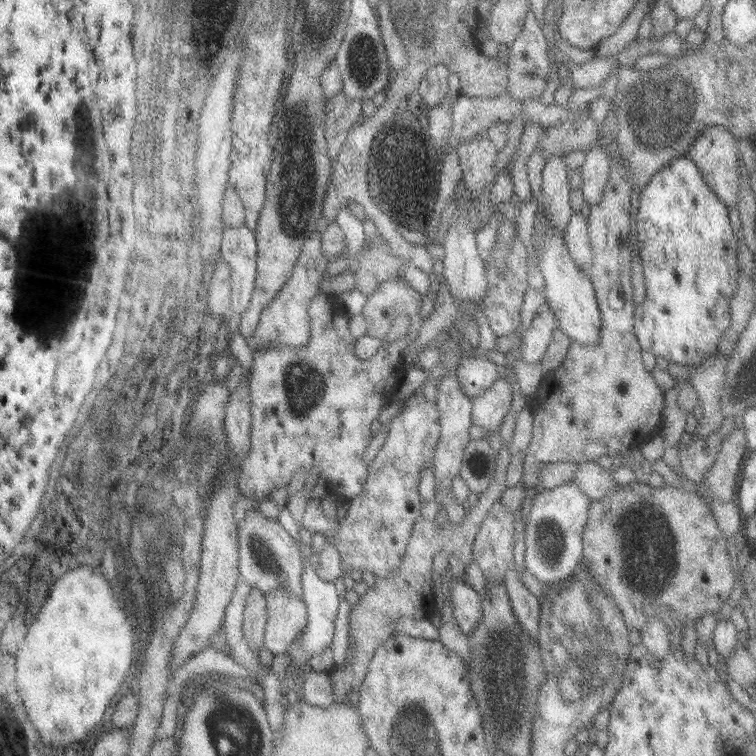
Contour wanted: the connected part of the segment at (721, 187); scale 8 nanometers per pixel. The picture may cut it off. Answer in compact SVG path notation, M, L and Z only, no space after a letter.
M711 125L691 144L685 156L695 163L695 167L701 173L701 180L705 181L709 190L719 198L719 202L722 202L727 208L735 206L737 194L739 194L739 153L734 136L725 128Z

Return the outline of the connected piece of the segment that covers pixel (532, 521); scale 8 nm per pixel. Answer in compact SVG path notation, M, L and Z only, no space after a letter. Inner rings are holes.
M569 481L550 490L538 489L537 494L533 496L524 525L524 546L526 550L523 553L523 566L540 583L559 583L577 573L577 567L579 567L579 562L582 560L582 534L587 520L589 502L589 498Z

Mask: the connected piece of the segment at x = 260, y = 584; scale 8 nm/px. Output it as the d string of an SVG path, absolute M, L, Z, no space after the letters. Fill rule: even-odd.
M247 509L236 524L238 542L238 576L247 586L265 594L273 589L289 589L293 595L302 599L301 571L303 561L311 554L311 547L299 544L279 526L275 519L263 517L257 509Z

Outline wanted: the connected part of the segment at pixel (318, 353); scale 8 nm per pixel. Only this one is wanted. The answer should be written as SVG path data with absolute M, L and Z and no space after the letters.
M317 288L317 293L313 295L311 301L309 301L307 315L310 322L310 338L304 346L299 346L293 350L288 350L288 348L282 348L281 346L268 346L268 348L256 350L256 352L252 354L251 367L248 371L248 398L250 401L249 449L247 449L247 453L245 453L245 457L243 457L243 462L240 464L240 476L237 480L239 496L249 500L265 500L275 489L283 488L288 485L295 469L303 468L307 472L314 467L317 467L319 473L327 476L327 481L325 482L326 489L335 499L349 501L355 496L358 496L364 486L364 479L366 478L366 469L368 466L363 460L363 452L371 438L369 433L370 423L376 420L379 410L390 402L390 398L393 395L393 389L390 383L391 376L395 364L398 362L399 356L401 355L401 348L397 343L380 347L366 362L357 359L354 356L354 339L348 332L348 319L346 318L345 309L341 308L341 303L339 303L339 301L331 302L330 304L327 293L324 293L319 288Z

